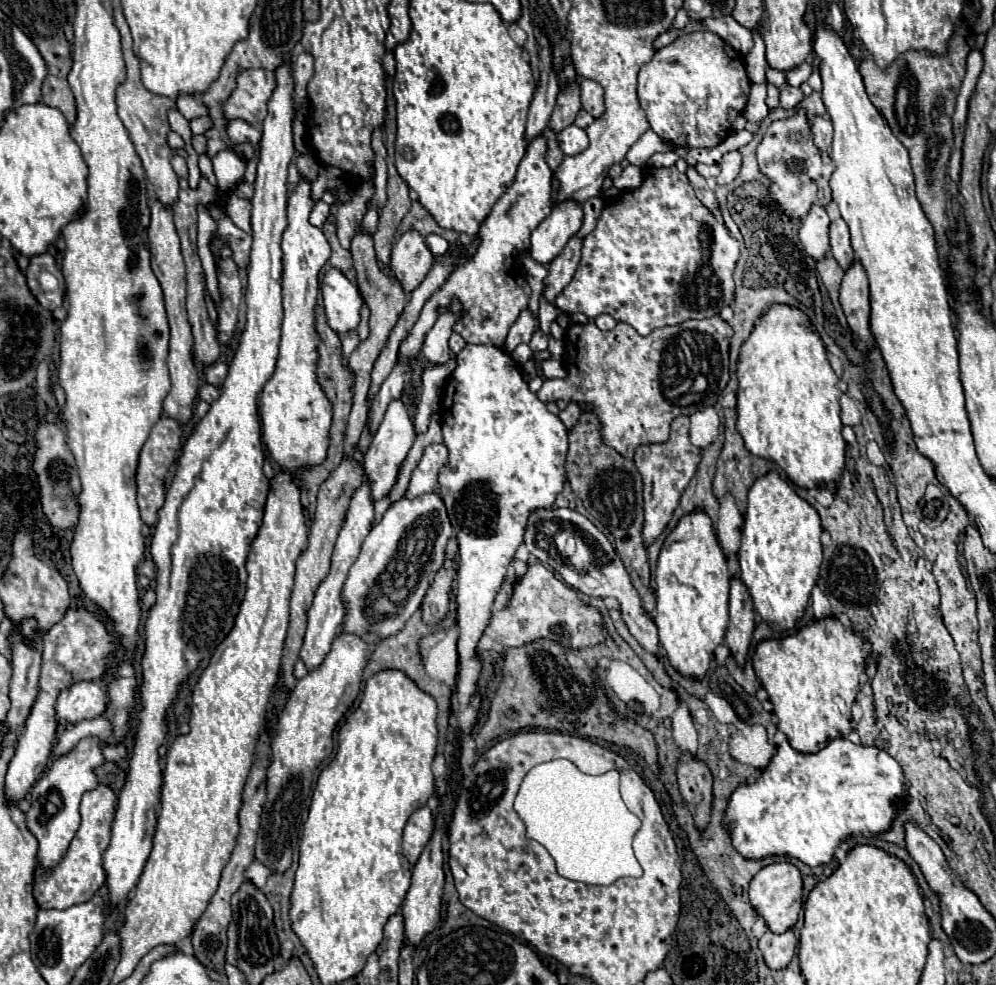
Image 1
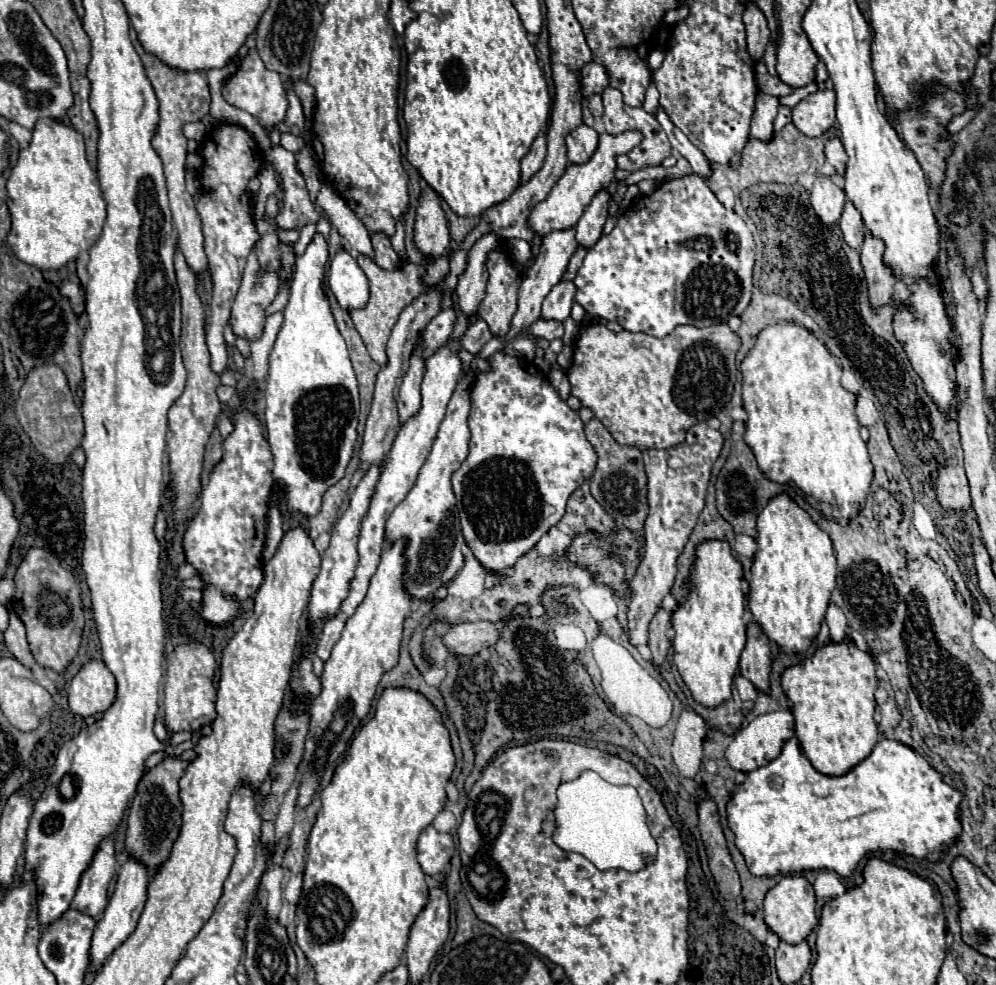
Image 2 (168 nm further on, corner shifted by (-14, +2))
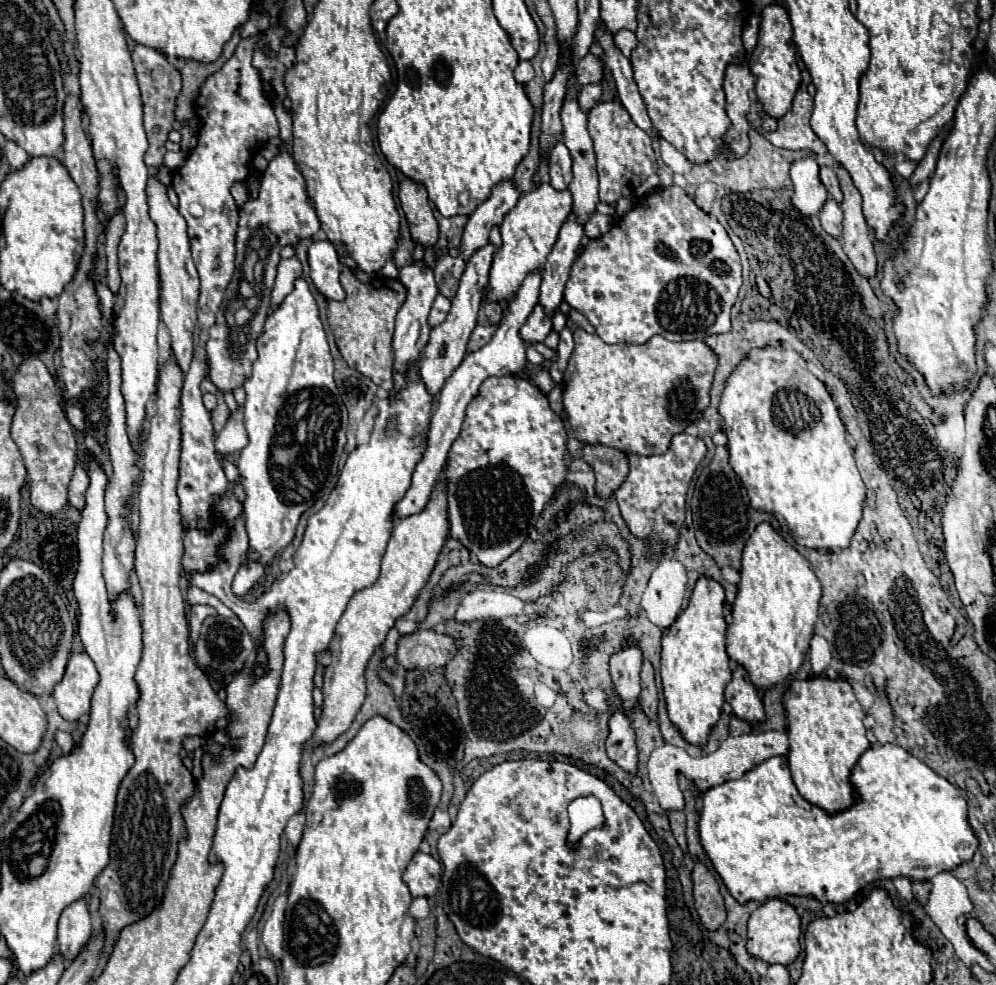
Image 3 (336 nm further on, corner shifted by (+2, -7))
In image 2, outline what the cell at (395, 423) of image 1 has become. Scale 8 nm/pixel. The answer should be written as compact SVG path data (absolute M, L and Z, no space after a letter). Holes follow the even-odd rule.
M420 342L418 348L412 354L410 368L404 376L404 382L400 386L400 398L398 398L398 414L400 414L400 424L406 424L416 412L420 410L420 382L424 376L424 360L420 352Z

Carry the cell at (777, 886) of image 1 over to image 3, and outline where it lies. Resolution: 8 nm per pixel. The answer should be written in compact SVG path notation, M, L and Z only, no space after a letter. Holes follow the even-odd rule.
M768 899L748 919L748 943L746 949L752 957L774 965L790 965L800 955L800 917L794 907L782 899Z

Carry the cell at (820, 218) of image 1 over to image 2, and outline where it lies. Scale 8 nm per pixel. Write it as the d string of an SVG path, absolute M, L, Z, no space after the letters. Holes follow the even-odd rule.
M818 176L814 182L814 188L810 192L810 204L820 216L824 226L834 226L838 224L842 216L842 208L846 204L846 194L828 178L828 176Z

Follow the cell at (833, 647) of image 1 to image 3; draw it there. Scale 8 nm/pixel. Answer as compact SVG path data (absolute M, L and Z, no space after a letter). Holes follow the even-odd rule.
M812 677L806 681L794 681L784 697L786 713L788 713L788 739L790 739L790 771L794 777L794 783L800 791L800 795L824 809L828 815L840 813L844 809L850 809L856 803L856 791L850 783L850 773L854 765L858 763L860 755L870 747L870 741L866 737L866 729L862 725L864 721L864 709L858 703L850 683L846 679L828 679L828 677Z

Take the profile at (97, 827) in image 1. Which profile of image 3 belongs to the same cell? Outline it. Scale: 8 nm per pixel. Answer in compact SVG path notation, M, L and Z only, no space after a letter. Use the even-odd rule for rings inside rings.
M80 899L64 909L58 921L58 953L64 961L74 961L92 937L92 923L86 901Z

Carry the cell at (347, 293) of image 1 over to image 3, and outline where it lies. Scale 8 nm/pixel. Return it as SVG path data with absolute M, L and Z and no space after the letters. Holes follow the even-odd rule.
M328 239L312 241L312 245L308 247L308 265L310 265L312 283L326 299L342 301L346 297L346 293L338 281L342 265L340 265L334 245Z

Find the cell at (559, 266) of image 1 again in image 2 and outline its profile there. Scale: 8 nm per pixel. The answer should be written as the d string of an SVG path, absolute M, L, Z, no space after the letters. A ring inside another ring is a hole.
M606 190L598 192L576 224L576 240L586 250L594 248L594 244L602 236L602 228L608 216L608 200L610 200L610 194Z

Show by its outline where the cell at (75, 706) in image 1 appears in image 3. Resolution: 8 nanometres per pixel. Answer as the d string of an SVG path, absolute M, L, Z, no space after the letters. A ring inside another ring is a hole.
M72 653L66 665L64 679L54 687L54 701L58 713L66 721L78 721L84 713L90 711L90 699L94 687L98 685L98 671L88 653Z

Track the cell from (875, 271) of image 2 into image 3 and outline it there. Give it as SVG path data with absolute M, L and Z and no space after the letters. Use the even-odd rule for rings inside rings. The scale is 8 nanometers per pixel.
M834 163L834 173L840 181L844 201L842 201L842 211L844 211L844 221L842 221L842 239L844 239L844 253L848 259L854 263L856 271L864 277L874 277L876 275L876 255L874 255L874 245L870 237L870 227L866 223L866 217L862 213L862 197L858 189L852 185L852 179L848 171Z

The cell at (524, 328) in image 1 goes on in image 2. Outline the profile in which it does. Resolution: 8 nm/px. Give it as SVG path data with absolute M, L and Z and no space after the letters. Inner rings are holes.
M558 282L544 298L540 320L564 322L570 316L572 302L574 302L574 282Z

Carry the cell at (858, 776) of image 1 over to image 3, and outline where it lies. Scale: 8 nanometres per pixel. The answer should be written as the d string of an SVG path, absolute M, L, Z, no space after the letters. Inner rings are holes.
M872 745L860 757L850 779L856 787L856 803L836 815L812 807L796 791L786 757L770 757L744 773L742 779L726 781L702 795L700 843L730 895L740 905L748 901L764 903L766 899L786 895L812 897L820 903L846 903L874 881L894 877L928 881L940 871L952 871L970 861L976 853L978 837L968 825L968 805L960 789L900 745Z

